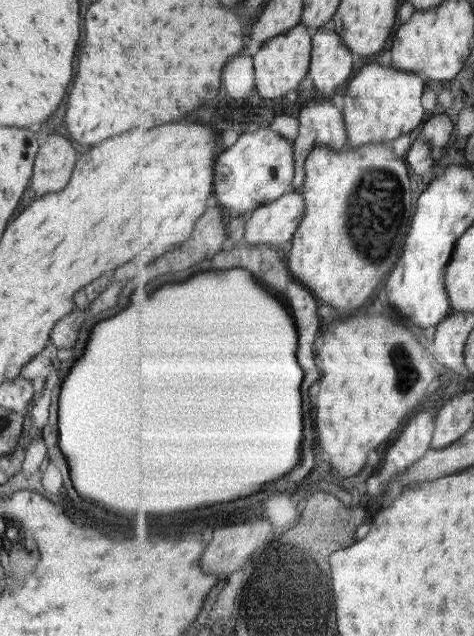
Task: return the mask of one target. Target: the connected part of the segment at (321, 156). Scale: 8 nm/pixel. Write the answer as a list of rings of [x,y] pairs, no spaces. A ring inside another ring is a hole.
[[[386,142],[343,150],[319,146],[307,160],[307,181],[302,189],[308,210],[287,257],[296,278],[315,291],[323,306],[338,312],[354,312],[362,308],[382,286],[388,274],[402,260],[412,222],[419,209],[420,194],[412,186],[412,168],[406,157],[398,158],[392,145]],[[400,202],[400,220],[396,226],[396,204]]]

